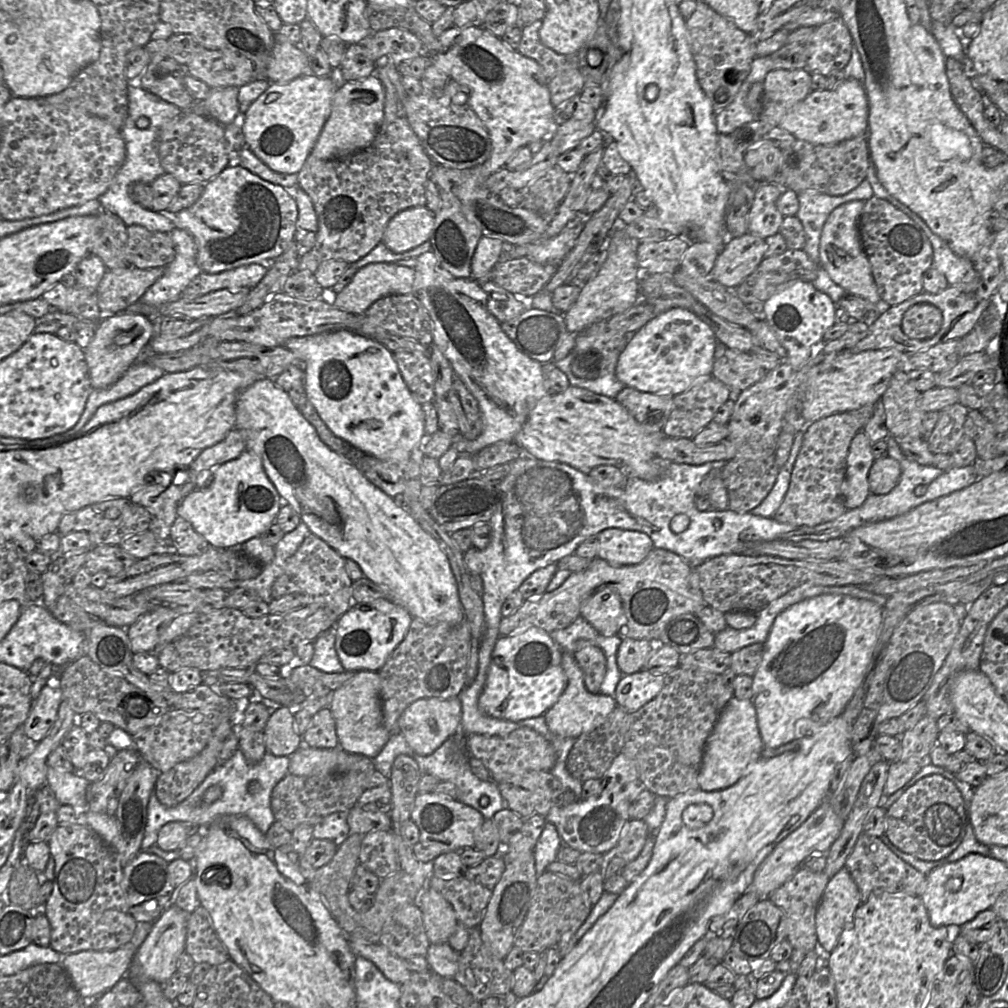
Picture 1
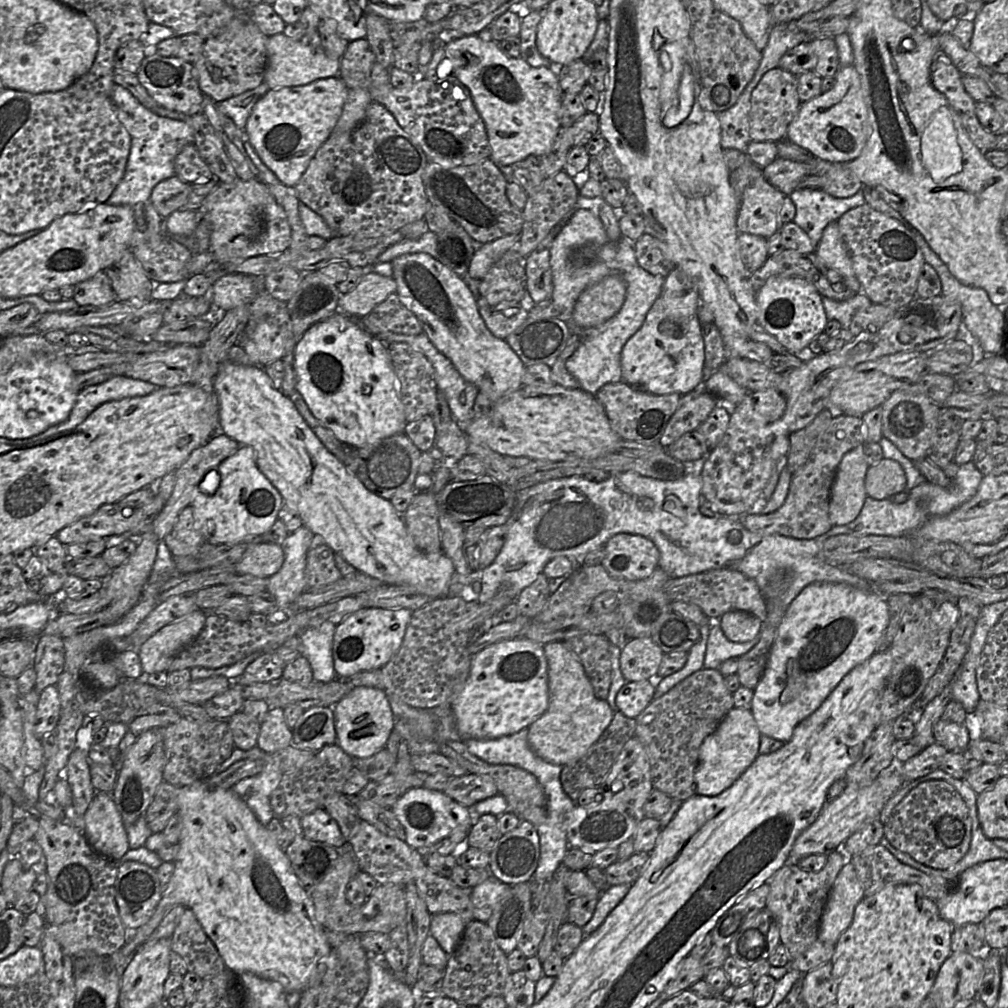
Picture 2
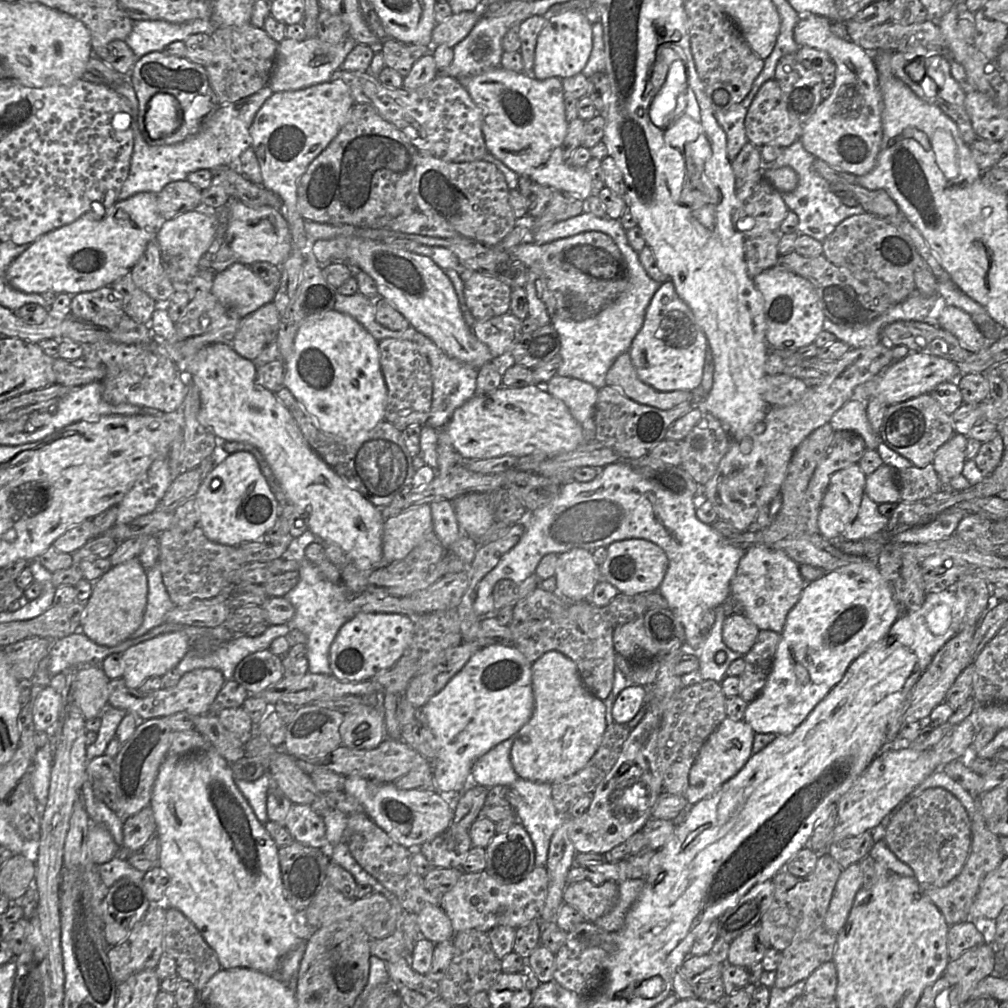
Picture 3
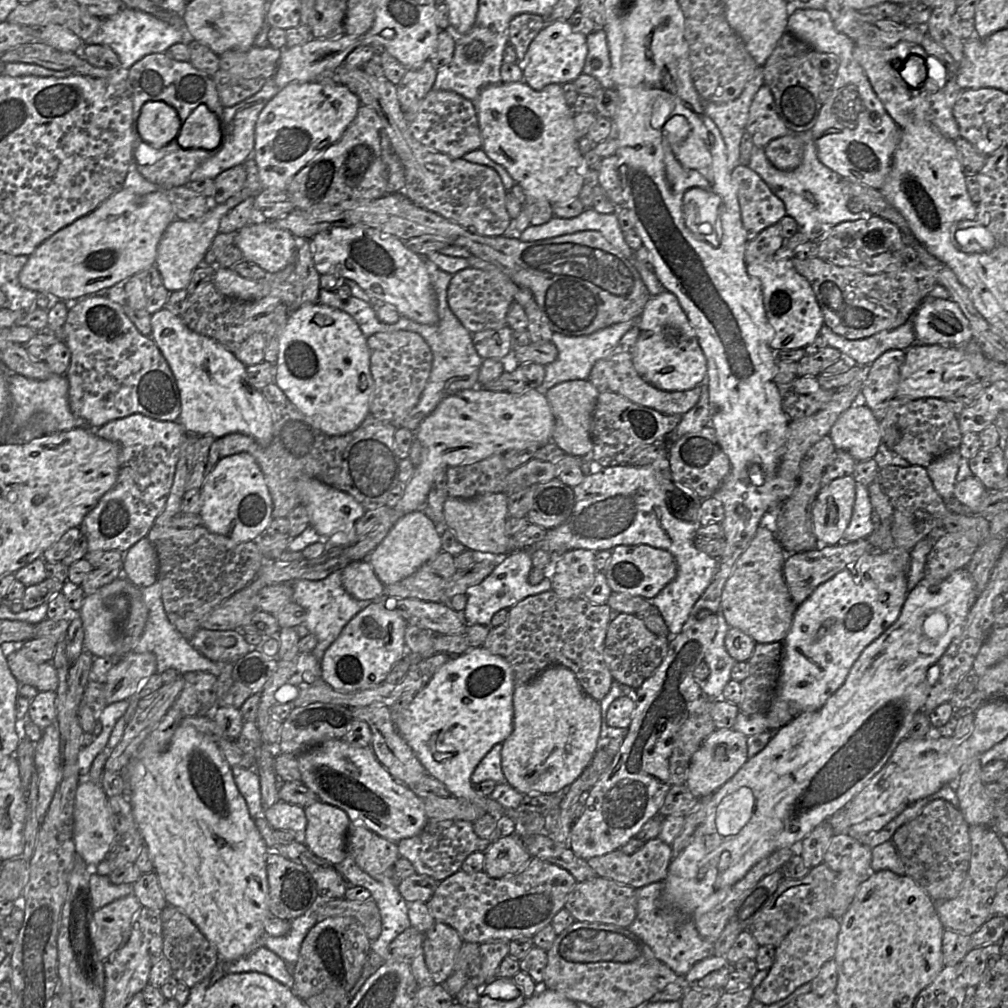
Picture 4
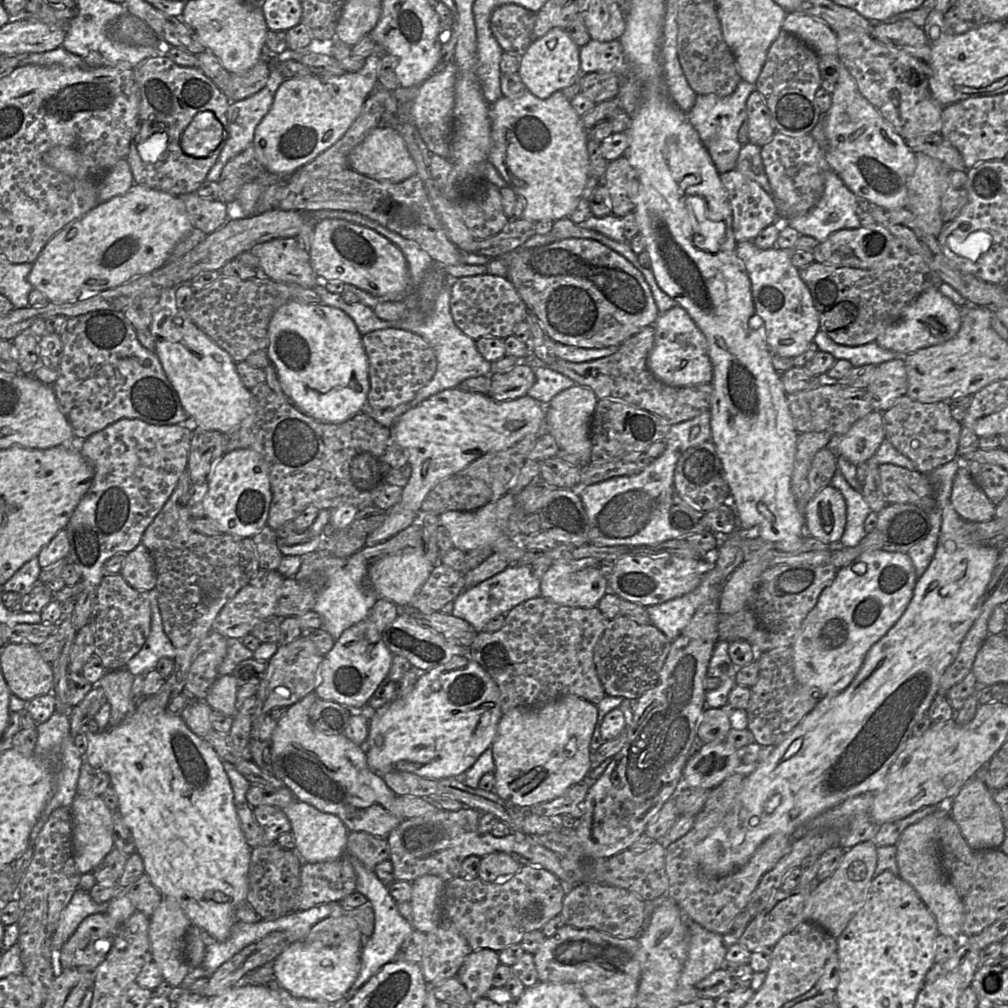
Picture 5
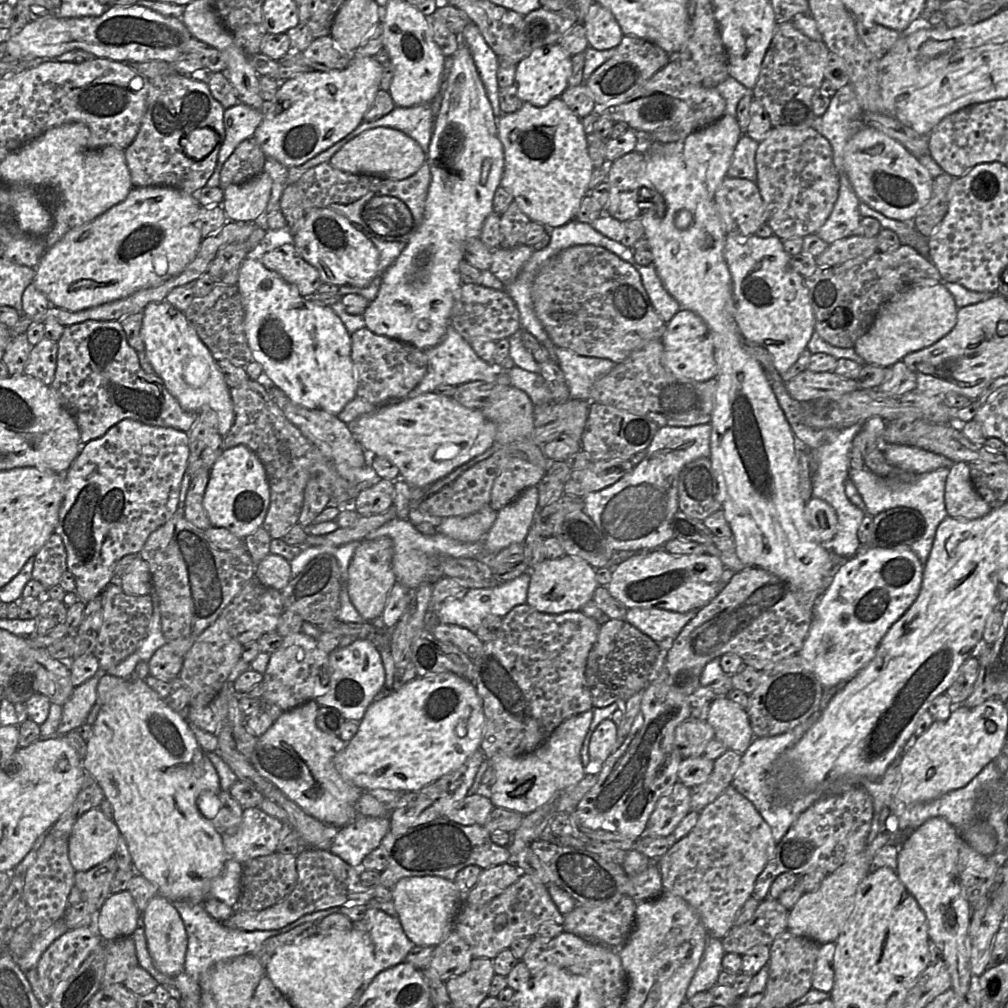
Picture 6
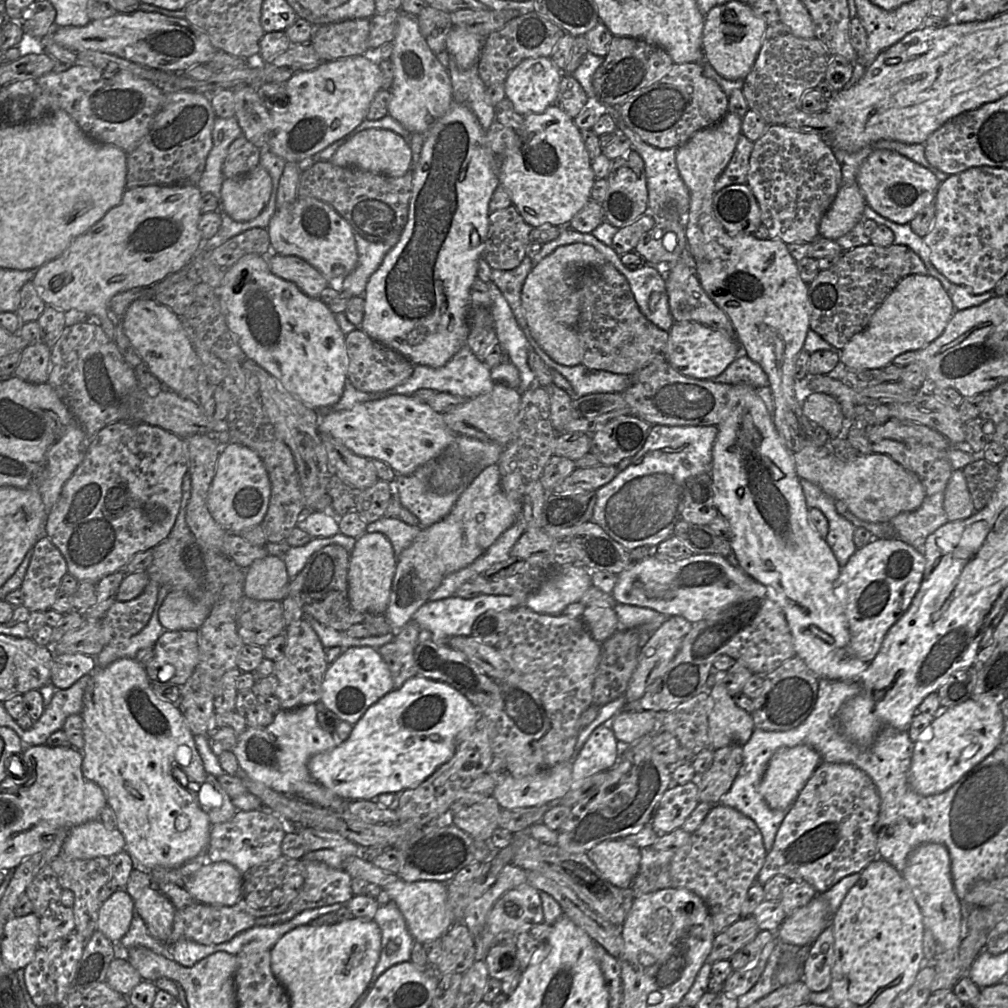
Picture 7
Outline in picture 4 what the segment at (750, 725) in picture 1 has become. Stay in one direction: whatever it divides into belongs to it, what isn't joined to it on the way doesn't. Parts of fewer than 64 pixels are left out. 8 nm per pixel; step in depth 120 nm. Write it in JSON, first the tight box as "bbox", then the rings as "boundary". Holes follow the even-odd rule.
{"bbox":[686,728,748,798],"boundary":[[[733,728],[715,729],[693,754],[686,785],[697,798],[711,796],[732,778],[748,760],[747,736]]]}

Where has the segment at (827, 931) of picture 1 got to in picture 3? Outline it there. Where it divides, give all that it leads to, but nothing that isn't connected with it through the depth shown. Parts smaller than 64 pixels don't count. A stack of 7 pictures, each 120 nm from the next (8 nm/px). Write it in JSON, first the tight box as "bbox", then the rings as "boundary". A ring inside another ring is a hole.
{"bbox":[823,863,863,935],"boundary":[[[858,863],[843,869],[835,885],[823,927],[838,935],[846,924],[856,894],[863,886],[863,875]]]}

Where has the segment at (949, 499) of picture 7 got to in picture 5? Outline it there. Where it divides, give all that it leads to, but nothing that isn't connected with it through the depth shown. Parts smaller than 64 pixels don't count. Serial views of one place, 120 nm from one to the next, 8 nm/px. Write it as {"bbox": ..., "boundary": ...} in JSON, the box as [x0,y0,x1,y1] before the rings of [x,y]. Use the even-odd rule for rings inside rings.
{"bbox":[950,464,995,522],"boundary":[[[962,464],[953,480],[950,501],[958,515],[967,521],[984,522],[995,517],[995,506]]]}

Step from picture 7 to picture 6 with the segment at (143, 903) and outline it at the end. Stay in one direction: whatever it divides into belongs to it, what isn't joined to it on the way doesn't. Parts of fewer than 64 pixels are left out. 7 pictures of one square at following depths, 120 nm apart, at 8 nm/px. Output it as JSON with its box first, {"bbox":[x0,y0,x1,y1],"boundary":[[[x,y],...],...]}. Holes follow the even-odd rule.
{"bbox":[141,894,187,976],"boundary":[[[161,894],[150,899],[141,913],[145,925],[145,938],[148,951],[155,966],[168,976],[176,976],[184,970],[187,951],[187,933],[183,920],[172,902]]]}

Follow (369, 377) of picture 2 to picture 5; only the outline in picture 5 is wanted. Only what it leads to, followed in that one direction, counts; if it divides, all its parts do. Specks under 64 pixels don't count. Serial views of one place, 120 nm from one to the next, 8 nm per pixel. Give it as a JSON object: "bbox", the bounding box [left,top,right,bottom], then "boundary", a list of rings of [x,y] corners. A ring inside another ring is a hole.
{"bbox":[266,302,370,424],"boundary":[[[288,302],[271,317],[266,349],[285,396],[302,412],[324,424],[339,424],[364,411],[370,390],[368,359],[354,321],[339,308],[323,303]]]}

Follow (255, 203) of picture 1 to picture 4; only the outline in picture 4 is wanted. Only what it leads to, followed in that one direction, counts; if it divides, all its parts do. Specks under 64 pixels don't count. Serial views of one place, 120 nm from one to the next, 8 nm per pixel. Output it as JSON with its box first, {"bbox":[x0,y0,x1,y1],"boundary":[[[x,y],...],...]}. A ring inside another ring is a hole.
{"bbox":[233,220,297,274],"boundary":[[[273,220],[243,226],[237,231],[233,245],[241,250],[245,261],[257,264],[270,274],[282,271],[296,260],[297,239],[288,230],[277,227]]]}

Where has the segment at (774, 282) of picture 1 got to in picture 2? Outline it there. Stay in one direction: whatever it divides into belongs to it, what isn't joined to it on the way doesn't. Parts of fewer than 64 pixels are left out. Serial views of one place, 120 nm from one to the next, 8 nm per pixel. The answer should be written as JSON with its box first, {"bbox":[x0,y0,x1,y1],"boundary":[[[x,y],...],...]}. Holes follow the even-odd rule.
{"bbox":[749,249,856,301],"boundary":[[[784,249],[782,252],[768,256],[764,264],[749,277],[749,282],[757,292],[769,278],[779,277],[801,278],[811,284],[822,297],[835,301],[845,301],[856,294],[846,285],[842,276],[837,271],[827,268],[814,252],[799,253]]]}

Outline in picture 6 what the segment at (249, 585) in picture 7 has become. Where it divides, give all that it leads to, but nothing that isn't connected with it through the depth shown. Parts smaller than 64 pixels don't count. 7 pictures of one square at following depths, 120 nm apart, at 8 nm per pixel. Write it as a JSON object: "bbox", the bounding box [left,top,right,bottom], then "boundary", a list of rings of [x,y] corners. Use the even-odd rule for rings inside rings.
{"bbox":[255,552,292,591],"boundary":[[[271,552],[256,565],[255,578],[265,586],[282,591],[292,579],[291,564]]]}

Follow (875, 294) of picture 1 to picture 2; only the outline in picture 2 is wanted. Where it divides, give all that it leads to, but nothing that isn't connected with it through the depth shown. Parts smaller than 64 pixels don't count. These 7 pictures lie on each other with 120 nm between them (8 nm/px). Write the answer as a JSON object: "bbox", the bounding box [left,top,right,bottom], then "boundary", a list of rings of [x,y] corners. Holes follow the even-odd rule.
{"bbox":[815,221,862,292],"boundary":[[[836,221],[830,222],[823,230],[815,254],[827,268],[837,271],[853,292],[862,292]]]}

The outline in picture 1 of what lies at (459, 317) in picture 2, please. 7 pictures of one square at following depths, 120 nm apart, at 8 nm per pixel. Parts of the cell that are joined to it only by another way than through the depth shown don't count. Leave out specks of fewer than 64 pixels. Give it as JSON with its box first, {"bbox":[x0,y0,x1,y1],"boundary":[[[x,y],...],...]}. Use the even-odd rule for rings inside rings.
{"bbox":[414,251,548,455],"boundary":[[[432,251],[426,252],[416,258],[417,264],[414,268],[415,279],[414,279],[414,295],[421,301],[425,309],[427,310],[431,323],[432,323],[432,335],[433,344],[439,348],[443,355],[450,361],[451,366],[456,376],[458,376],[475,396],[479,403],[480,413],[485,420],[485,428],[483,433],[474,440],[462,440],[455,442],[452,448],[455,448],[460,455],[476,455],[480,450],[498,442],[513,442],[517,433],[521,430],[524,423],[526,422],[529,413],[537,402],[548,394],[544,383],[542,374],[542,364],[536,360],[531,359],[524,353],[522,353],[515,343],[503,332],[501,323],[488,311],[487,309],[487,294],[483,290],[482,286],[472,278],[457,278],[451,275],[446,269],[444,269],[436,256]]]}

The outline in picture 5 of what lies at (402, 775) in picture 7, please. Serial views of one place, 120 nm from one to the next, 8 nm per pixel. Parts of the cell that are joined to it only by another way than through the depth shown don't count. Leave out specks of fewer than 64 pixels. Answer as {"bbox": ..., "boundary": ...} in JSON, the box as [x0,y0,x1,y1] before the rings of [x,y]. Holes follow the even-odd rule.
{"bbox":[363,656,502,779],"boundary":[[[455,656],[448,663],[422,672],[413,690],[375,711],[369,720],[369,735],[363,747],[369,768],[385,774],[404,771],[430,779],[464,774],[495,738],[502,717],[500,695],[489,674],[469,656]]]}

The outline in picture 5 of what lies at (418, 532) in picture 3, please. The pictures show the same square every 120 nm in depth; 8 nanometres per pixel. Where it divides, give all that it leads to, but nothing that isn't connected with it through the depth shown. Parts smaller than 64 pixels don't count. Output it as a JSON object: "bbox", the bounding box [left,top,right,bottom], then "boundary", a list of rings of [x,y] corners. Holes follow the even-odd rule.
{"bbox":[369,542,434,607],"boundary":[[[423,542],[422,547],[406,548],[401,553],[376,560],[369,568],[369,577],[379,596],[393,601],[398,607],[406,607],[420,591],[434,567],[426,556]]]}

